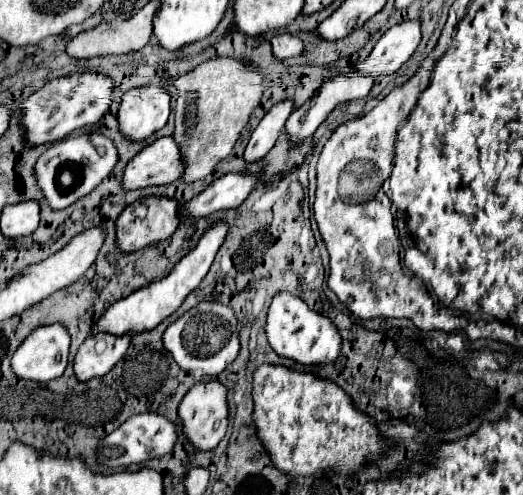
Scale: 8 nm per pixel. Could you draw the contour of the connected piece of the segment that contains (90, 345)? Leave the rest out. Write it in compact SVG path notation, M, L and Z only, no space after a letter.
M98 333L88 337L74 357L74 377L78 383L100 379L124 357L130 337L114 337Z

